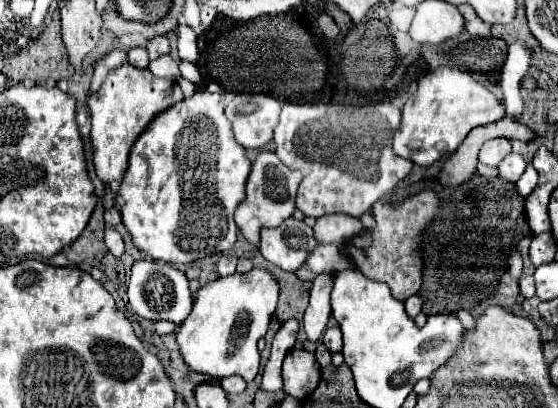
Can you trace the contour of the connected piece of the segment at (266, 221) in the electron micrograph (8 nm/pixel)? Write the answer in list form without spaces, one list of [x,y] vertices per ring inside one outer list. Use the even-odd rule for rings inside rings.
[[[264,151],[256,157],[256,161],[252,165],[252,173],[246,183],[246,199],[234,213],[238,229],[254,247],[260,245],[262,229],[276,229],[288,217],[292,217],[292,213],[296,211],[296,191],[298,191],[300,181],[302,181],[302,173],[288,169],[276,157],[274,151]]]

